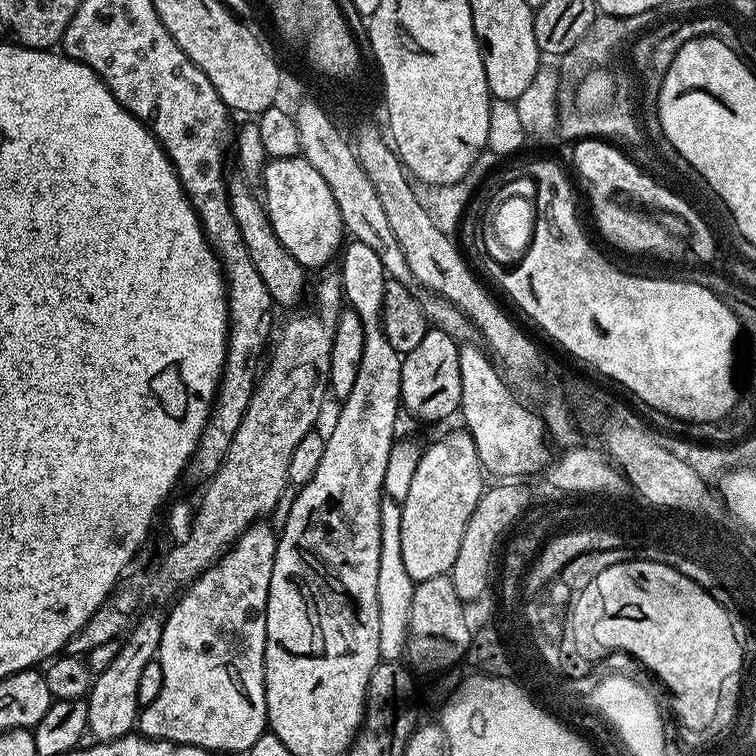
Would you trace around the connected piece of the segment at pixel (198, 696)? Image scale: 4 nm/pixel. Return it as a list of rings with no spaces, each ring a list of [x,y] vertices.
[[[268,522],[251,524],[238,539],[232,543],[227,552],[215,562],[208,565],[191,584],[183,589],[184,597],[177,602],[164,617],[164,629],[162,630],[162,642],[160,643],[160,655],[158,657],[162,666],[162,690],[158,690],[158,698],[154,702],[143,705],[138,717],[138,728],[143,735],[151,740],[169,740],[175,744],[189,744],[210,750],[214,754],[220,752],[247,753],[254,742],[263,736],[268,728],[268,711],[266,710],[266,690],[264,689],[264,651],[266,650],[266,602],[270,590],[270,574],[274,570],[274,554],[276,553],[277,533],[272,532]]]

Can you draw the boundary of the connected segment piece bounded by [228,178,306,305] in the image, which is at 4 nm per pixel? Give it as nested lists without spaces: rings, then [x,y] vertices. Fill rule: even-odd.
[[[244,178],[239,179],[228,180],[228,201],[230,210],[234,214],[234,222],[238,222],[238,230],[242,230],[246,250],[250,250],[250,262],[254,262],[254,270],[258,270],[262,282],[266,282],[266,290],[277,305],[296,304],[304,296],[306,269],[290,255],[286,246],[282,246],[282,242],[278,242],[268,221],[268,211],[261,199],[257,195],[255,197],[248,189],[249,181]]]

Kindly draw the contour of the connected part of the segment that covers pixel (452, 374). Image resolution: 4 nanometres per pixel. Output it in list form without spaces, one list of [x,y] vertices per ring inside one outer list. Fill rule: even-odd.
[[[429,327],[426,338],[414,346],[404,357],[400,402],[405,413],[417,416],[420,420],[444,420],[456,416],[460,406],[462,382],[458,358],[460,348],[450,334],[440,328]]]

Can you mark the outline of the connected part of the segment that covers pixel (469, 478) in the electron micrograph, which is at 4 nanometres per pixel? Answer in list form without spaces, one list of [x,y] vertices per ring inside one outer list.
[[[466,430],[459,431],[446,433],[421,451],[410,490],[406,490],[400,542],[402,563],[414,582],[451,573],[462,534],[466,534],[466,522],[470,522],[470,514],[474,514],[486,487],[486,473],[480,467],[474,438]]]

